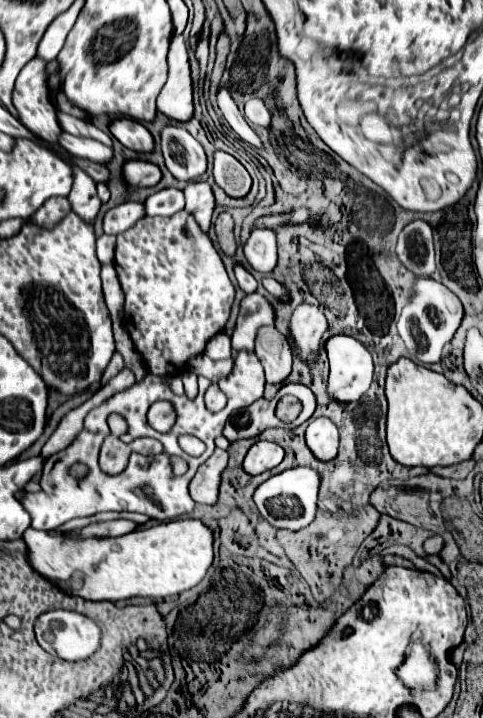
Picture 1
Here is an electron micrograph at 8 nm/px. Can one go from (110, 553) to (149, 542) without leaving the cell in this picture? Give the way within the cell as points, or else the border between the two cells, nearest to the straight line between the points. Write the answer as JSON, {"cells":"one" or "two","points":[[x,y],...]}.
{"cells":"one","points":[[129,552]]}

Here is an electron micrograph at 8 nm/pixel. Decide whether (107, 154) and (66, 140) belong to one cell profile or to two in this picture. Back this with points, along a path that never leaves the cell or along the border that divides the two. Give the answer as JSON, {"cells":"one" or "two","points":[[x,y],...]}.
{"cells":"one","points":[[87,148]]}

